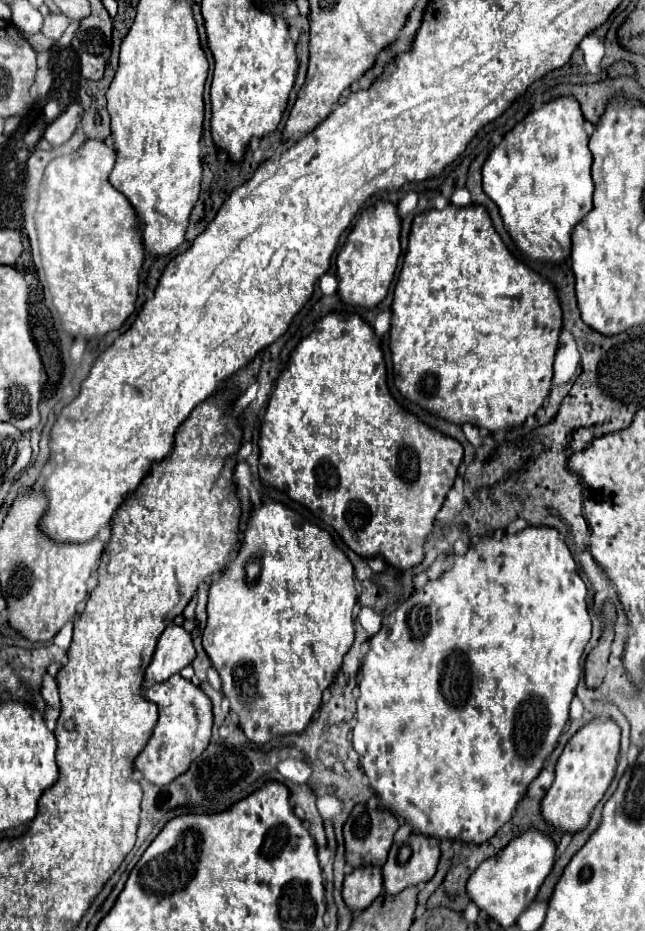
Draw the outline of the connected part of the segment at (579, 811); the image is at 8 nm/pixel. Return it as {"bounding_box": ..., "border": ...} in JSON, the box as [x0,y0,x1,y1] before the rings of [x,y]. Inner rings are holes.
{"bounding_box":[540,720,620,834],"border":[[[592,720],[570,738],[562,756],[558,758],[556,778],[540,804],[542,818],[552,828],[576,834],[578,830],[584,830],[588,826],[594,806],[602,800],[604,792],[608,790],[614,778],[618,750],[620,750],[620,728],[612,720]]]}

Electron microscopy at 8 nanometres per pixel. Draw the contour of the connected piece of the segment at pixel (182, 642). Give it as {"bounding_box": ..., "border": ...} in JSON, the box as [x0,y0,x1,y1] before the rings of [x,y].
{"bounding_box":[144,624,196,684],"border":[[[170,624],[154,650],[152,662],[146,668],[144,674],[144,684],[158,684],[158,682],[166,682],[172,674],[180,672],[182,668],[186,668],[188,664],[192,664],[196,652],[192,646],[192,638],[190,634],[176,624]]]}

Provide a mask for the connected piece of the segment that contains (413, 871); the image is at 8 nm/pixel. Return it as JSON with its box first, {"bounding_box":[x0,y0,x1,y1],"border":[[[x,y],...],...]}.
{"bounding_box":[382,834,440,896],"border":[[[410,834],[402,846],[410,848],[410,858],[402,860],[400,848],[390,848],[388,860],[382,866],[382,884],[388,896],[396,896],[408,886],[420,886],[432,880],[440,860],[440,848],[426,836]]]}

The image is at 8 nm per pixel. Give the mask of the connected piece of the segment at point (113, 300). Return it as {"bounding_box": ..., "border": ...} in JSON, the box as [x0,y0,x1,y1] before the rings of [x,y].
{"bounding_box":[34,140,144,338],"border":[[[86,140],[76,152],[54,158],[40,182],[40,198],[34,214],[42,266],[52,294],[52,302],[60,314],[64,330],[72,338],[100,338],[110,330],[118,330],[134,312],[138,298],[138,274],[144,262],[144,246],[138,228],[138,218],[128,198],[124,198],[108,182],[116,152],[106,142]]]}

